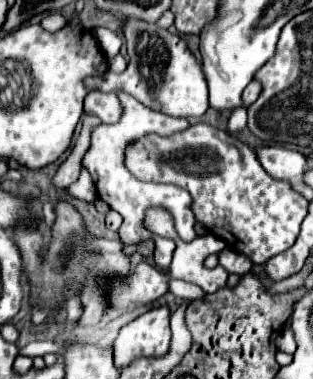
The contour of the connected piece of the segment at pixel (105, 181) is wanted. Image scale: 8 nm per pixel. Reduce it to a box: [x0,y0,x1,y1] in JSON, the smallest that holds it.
[82,92,196,270]

